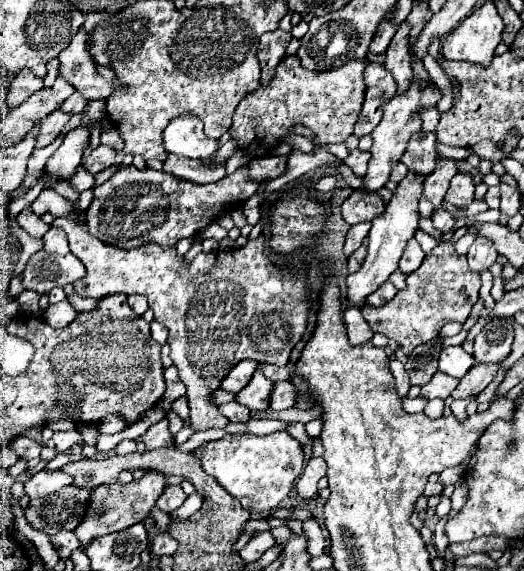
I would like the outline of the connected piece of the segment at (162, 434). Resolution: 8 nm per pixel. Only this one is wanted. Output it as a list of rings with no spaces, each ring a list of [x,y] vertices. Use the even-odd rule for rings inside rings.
[[[163,418],[161,422],[153,424],[143,436],[143,444],[147,448],[163,448],[163,446],[171,446],[173,444],[173,438],[169,434],[169,428],[167,428],[167,418]]]

